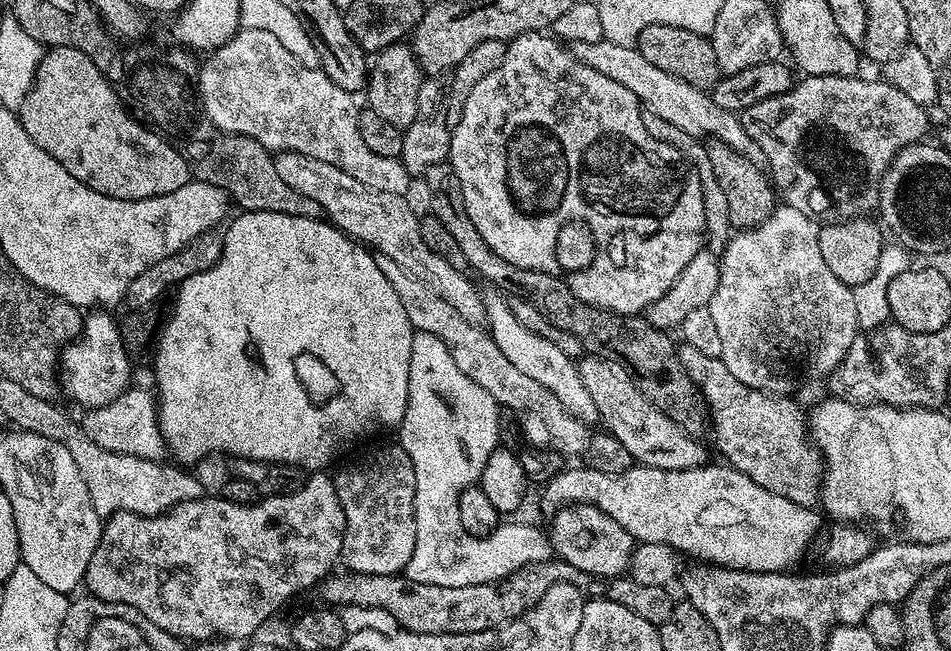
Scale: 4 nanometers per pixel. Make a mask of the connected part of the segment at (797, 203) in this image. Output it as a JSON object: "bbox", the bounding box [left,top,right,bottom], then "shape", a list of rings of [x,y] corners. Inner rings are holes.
{"bbox":[742,74,928,222],"shape":[[[860,74],[854,76],[804,76],[801,79],[801,84],[800,81],[793,83],[791,90],[786,94],[766,98],[762,102],[752,104],[742,113],[742,123],[746,134],[750,134],[752,141],[760,147],[763,163],[768,163],[766,168],[770,173],[770,179],[779,199],[785,204],[794,206],[794,210],[802,210],[802,214],[811,216],[817,222],[855,220],[875,213],[880,203],[880,183],[884,177],[884,172],[890,166],[890,162],[906,146],[919,144],[927,137],[924,135],[928,132],[928,116],[926,114],[928,112],[923,107],[916,105],[913,99],[906,97],[898,90],[898,87],[888,84],[883,78],[863,80],[862,77],[863,75]]]}

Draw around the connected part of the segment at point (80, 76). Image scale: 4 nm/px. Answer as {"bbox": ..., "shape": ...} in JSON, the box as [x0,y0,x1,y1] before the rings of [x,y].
{"bbox":[18,46,189,200],"shape":[[[52,46],[45,51],[30,86],[30,94],[26,94],[26,102],[22,102],[20,107],[18,119],[35,144],[42,146],[50,158],[62,162],[62,166],[66,166],[66,170],[70,170],[78,182],[90,186],[98,194],[119,200],[141,200],[174,194],[174,190],[182,190],[182,186],[189,182],[188,162],[176,149],[175,143],[144,127],[128,111],[113,81],[106,79],[98,66],[94,66],[94,62],[82,54],[82,50],[74,50],[70,46]]]}

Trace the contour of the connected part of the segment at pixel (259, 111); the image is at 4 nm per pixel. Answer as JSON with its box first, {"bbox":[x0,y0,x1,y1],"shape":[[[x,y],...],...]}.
{"bbox":[198,28,414,197],"shape":[[[241,28],[236,35],[229,38],[222,47],[215,49],[205,60],[208,61],[205,64],[203,61],[198,68],[198,100],[208,123],[213,124],[219,132],[230,136],[254,138],[263,148],[267,148],[273,154],[297,152],[298,154],[306,154],[306,158],[318,158],[318,162],[330,162],[330,166],[338,166],[338,170],[346,170],[346,174],[350,174],[350,178],[362,182],[362,186],[366,186],[370,190],[378,190],[382,194],[398,194],[403,197],[409,195],[408,187],[414,184],[414,178],[406,170],[403,162],[398,158],[382,158],[382,154],[374,154],[374,150],[370,150],[370,146],[366,146],[366,142],[362,142],[362,134],[358,130],[358,108],[355,108],[348,101],[351,100],[349,92],[339,88],[320,68],[307,68],[305,64],[298,62],[298,58],[294,58],[294,54],[290,54],[290,50],[286,50],[286,46],[282,46],[282,42],[278,42],[278,38],[274,38],[274,34],[266,34],[266,30]]]}

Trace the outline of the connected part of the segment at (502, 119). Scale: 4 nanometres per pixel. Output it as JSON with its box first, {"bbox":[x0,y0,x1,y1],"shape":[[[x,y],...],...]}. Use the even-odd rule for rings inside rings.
{"bbox":[458,32,706,316],"shape":[[[527,32],[507,41],[506,58],[502,58],[502,66],[498,70],[490,70],[474,90],[466,98],[462,106],[462,118],[458,125],[458,171],[462,182],[462,198],[466,198],[466,210],[470,214],[470,222],[478,226],[478,234],[486,241],[486,246],[506,258],[506,262],[514,262],[514,266],[522,266],[526,270],[542,270],[552,268],[552,236],[556,236],[556,228],[560,228],[560,220],[568,220],[568,216],[584,216],[584,220],[592,220],[592,228],[596,228],[596,240],[600,240],[600,256],[596,256],[596,264],[588,265],[588,272],[582,267],[567,273],[566,279],[570,290],[582,302],[599,308],[609,308],[623,316],[641,315],[686,270],[690,258],[702,251],[706,244],[706,210],[702,206],[702,186],[696,169],[686,159],[684,153],[673,146],[654,138],[654,134],[642,126],[642,105],[638,97],[630,94],[626,86],[614,82],[614,78],[606,78],[606,74],[598,74],[598,70],[590,70],[561,41],[544,32]]]}

